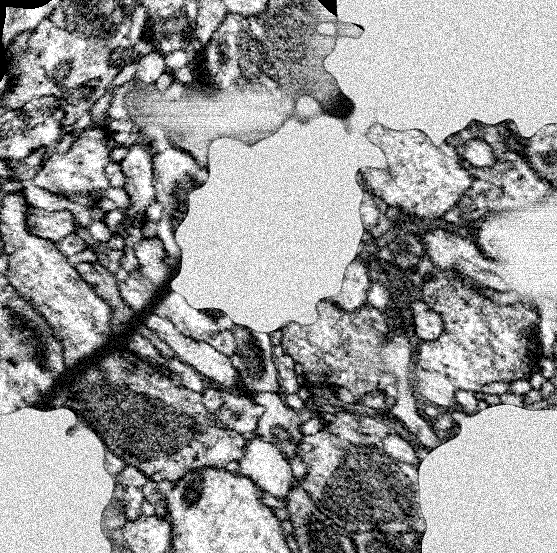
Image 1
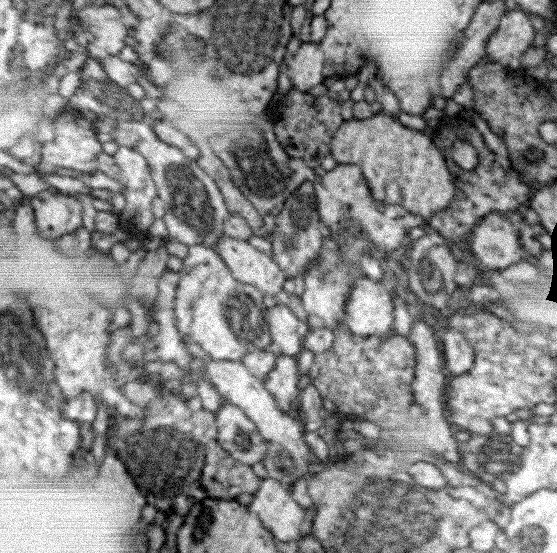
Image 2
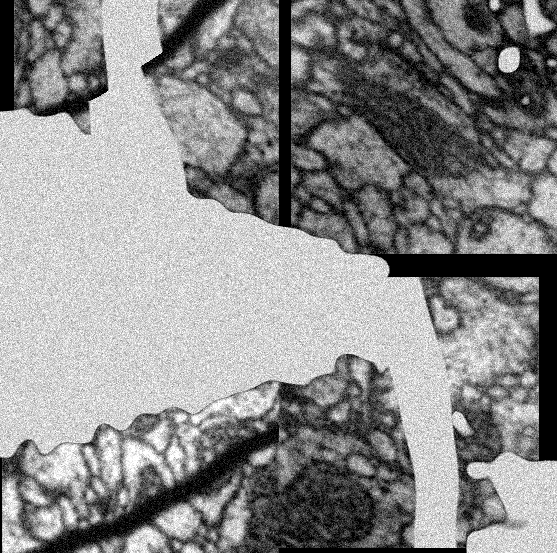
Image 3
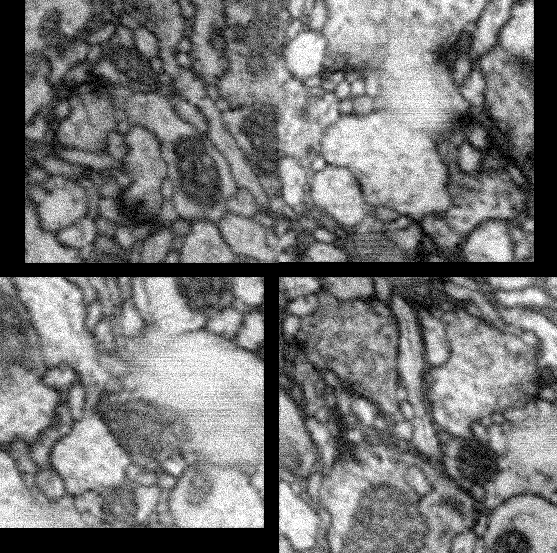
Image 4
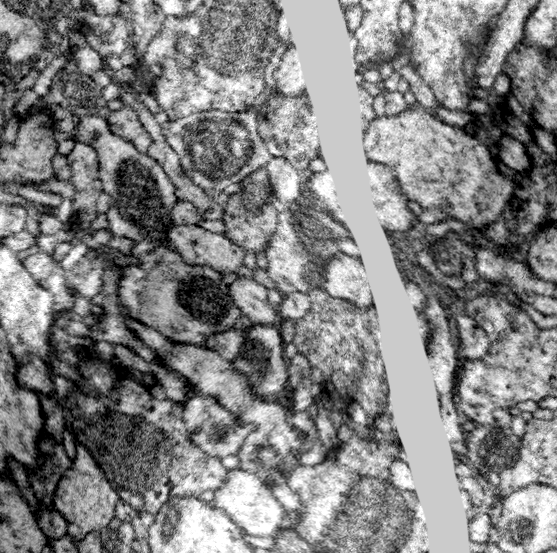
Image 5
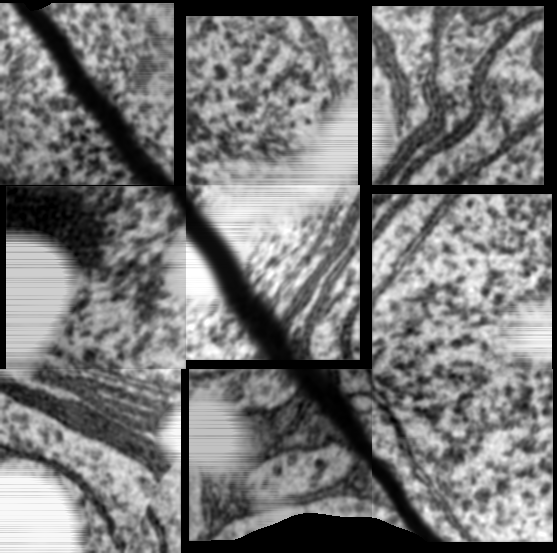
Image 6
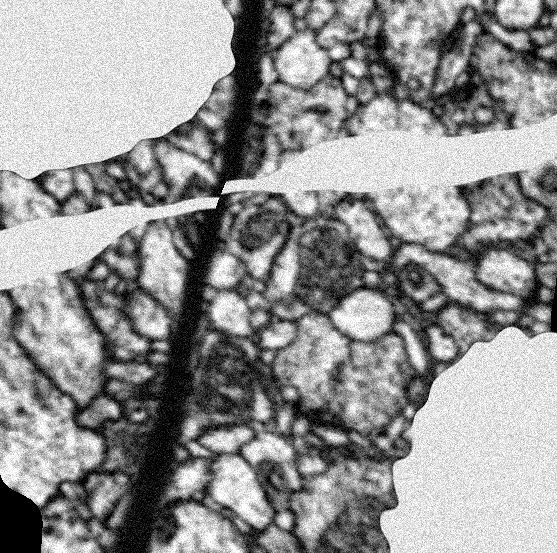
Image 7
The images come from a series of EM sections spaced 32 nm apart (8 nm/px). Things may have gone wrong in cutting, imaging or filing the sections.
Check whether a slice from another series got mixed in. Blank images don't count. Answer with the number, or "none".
6

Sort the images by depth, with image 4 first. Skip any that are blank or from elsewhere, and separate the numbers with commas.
4, 2, 5, 1, 3, 7

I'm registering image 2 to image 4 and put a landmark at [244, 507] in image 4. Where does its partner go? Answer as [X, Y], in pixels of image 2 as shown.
[243, 533]

